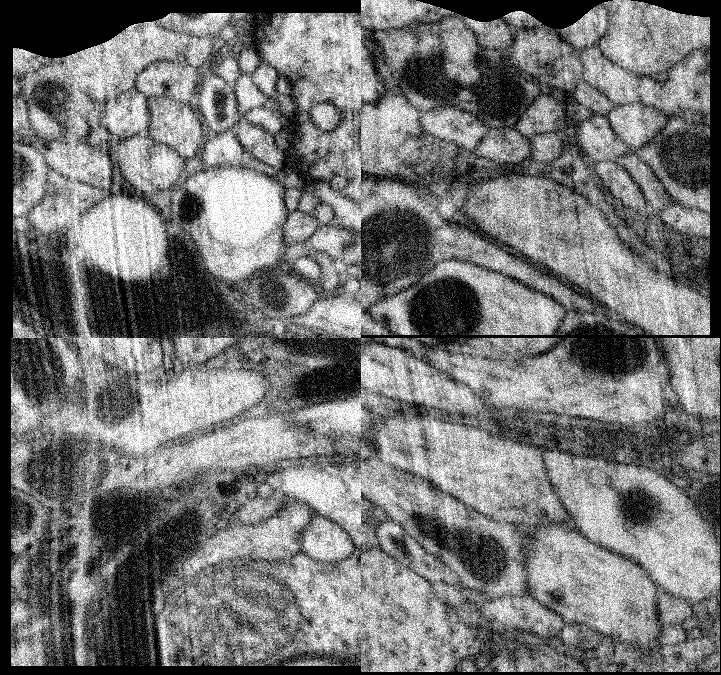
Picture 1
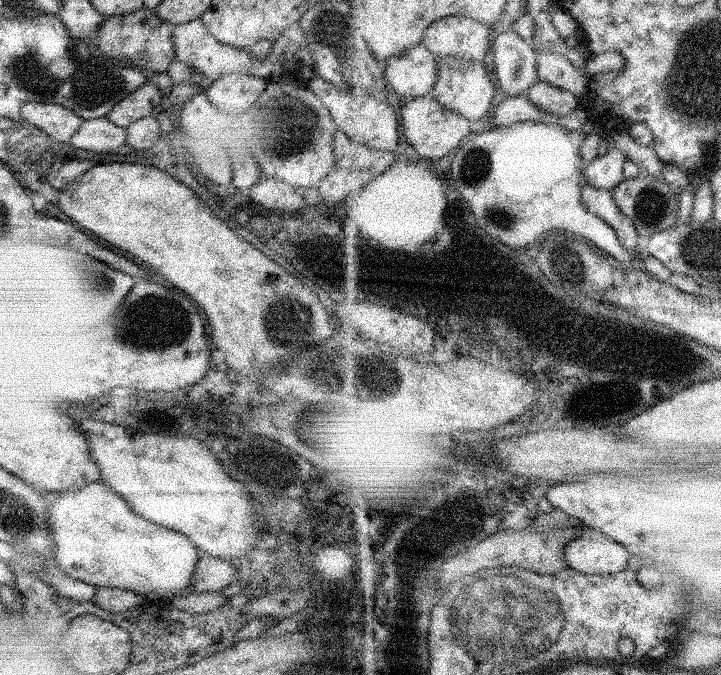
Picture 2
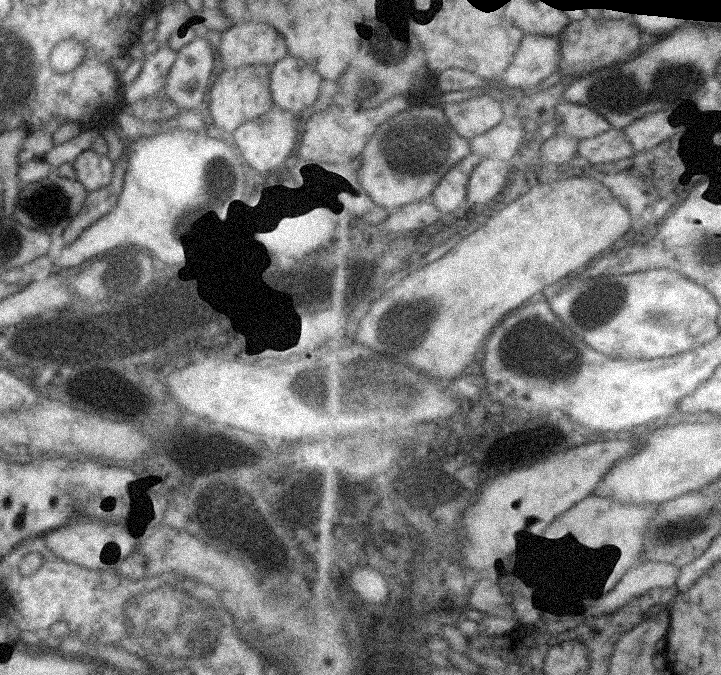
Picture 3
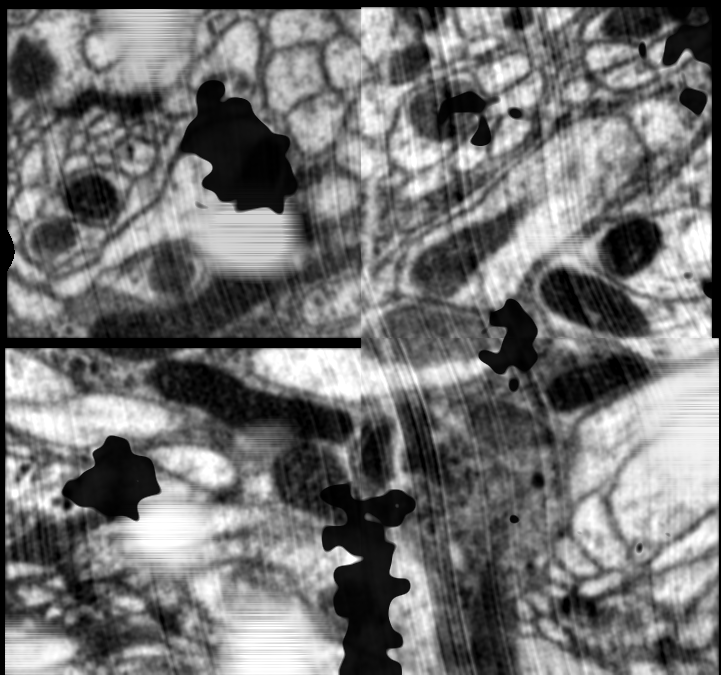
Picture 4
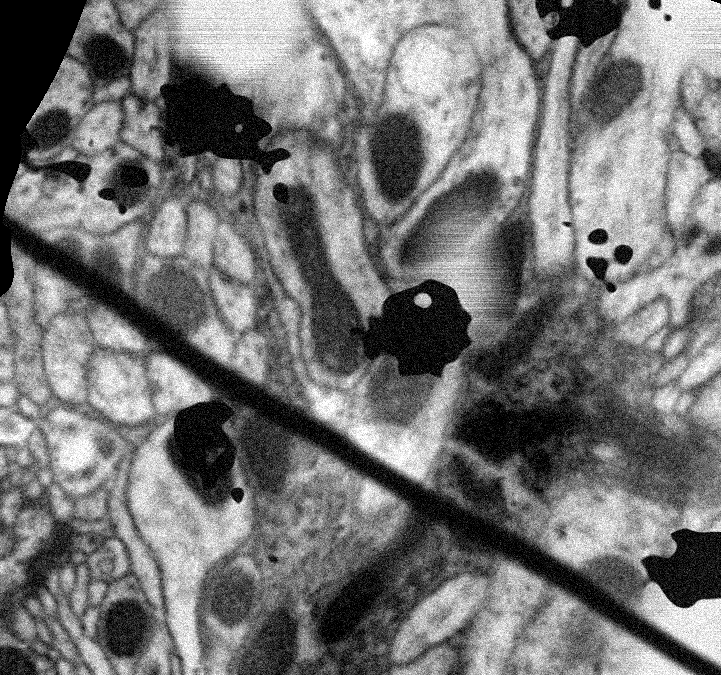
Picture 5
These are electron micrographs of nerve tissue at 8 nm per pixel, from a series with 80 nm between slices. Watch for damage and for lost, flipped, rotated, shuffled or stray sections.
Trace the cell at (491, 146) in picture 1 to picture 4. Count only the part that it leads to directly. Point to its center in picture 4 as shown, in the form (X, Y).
(635, 74)

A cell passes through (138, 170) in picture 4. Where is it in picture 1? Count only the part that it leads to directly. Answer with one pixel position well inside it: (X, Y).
(300, 227)

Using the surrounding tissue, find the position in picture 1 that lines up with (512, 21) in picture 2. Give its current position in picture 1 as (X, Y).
(219, 67)

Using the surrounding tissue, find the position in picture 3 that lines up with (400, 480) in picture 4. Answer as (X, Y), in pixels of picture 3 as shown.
(328, 522)

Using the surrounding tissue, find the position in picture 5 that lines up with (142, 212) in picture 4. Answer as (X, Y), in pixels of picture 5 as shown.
(165, 586)

